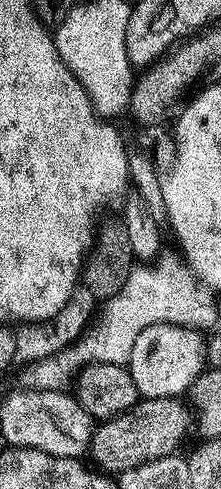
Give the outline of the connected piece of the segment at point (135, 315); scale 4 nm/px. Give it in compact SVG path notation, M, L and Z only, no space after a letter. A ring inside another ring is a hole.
M138 266L138 280L134 280L134 288L126 284L105 301L106 308L93 317L92 323L70 347L63 349L52 357L36 361L22 372L21 383L28 388L61 389L71 383L72 377L85 364L121 364L129 365L132 346L136 346L134 332L138 332L138 324L142 320L150 320L154 316L154 276L150 276L148 266Z

